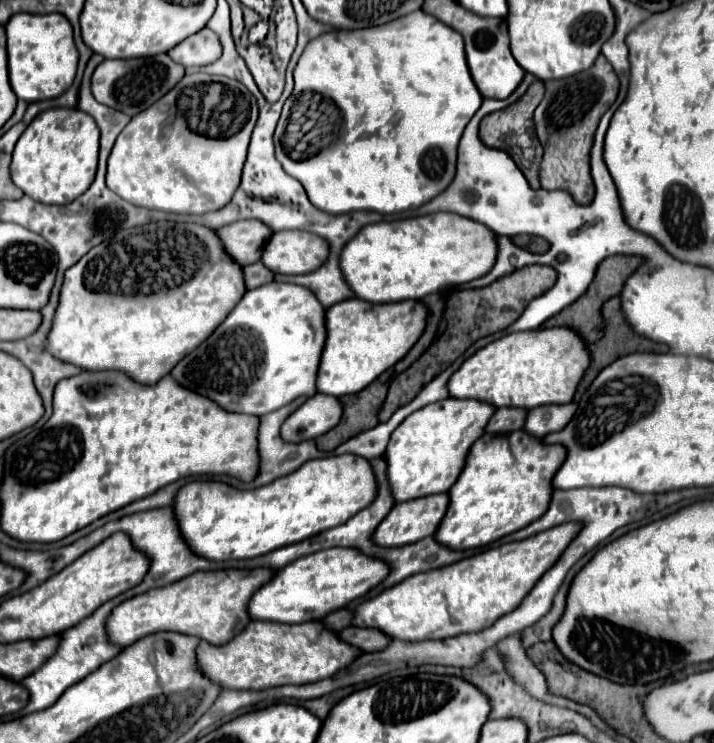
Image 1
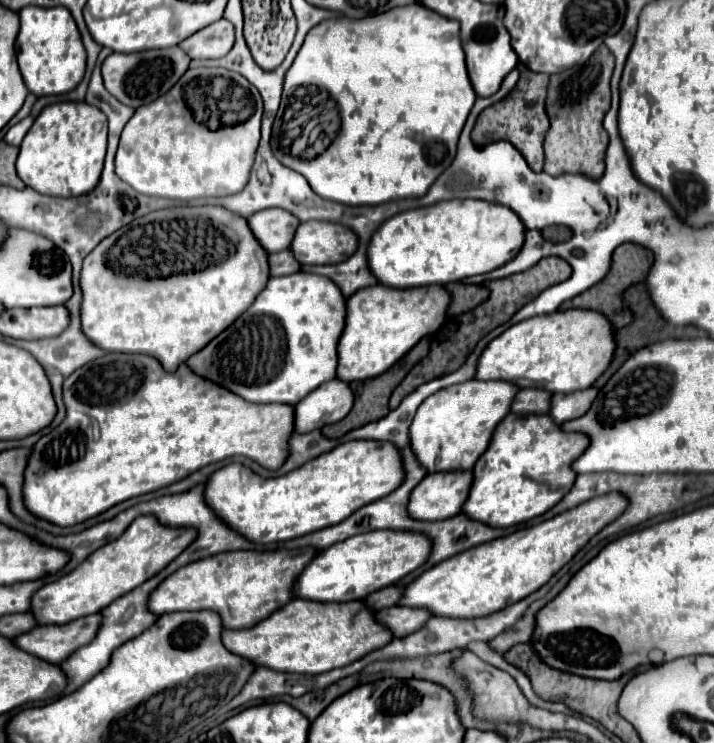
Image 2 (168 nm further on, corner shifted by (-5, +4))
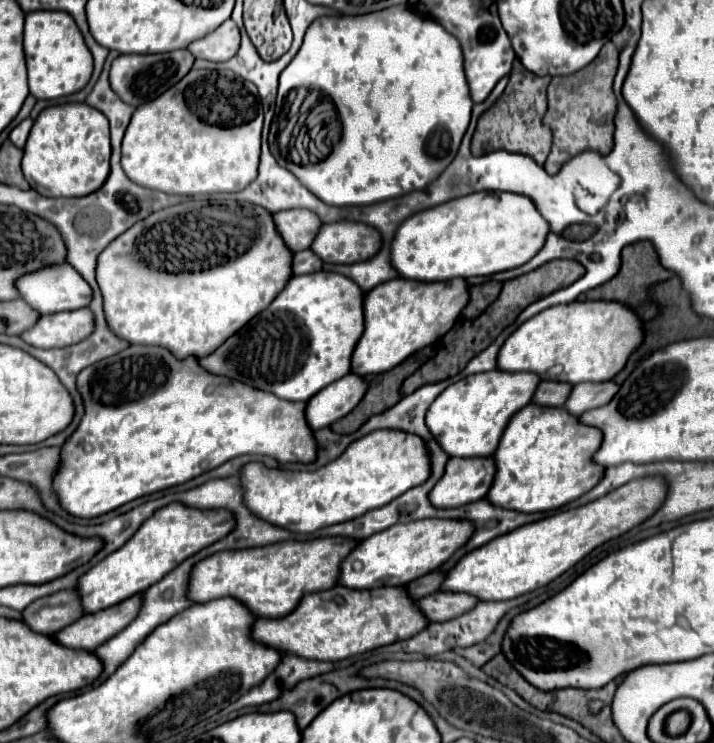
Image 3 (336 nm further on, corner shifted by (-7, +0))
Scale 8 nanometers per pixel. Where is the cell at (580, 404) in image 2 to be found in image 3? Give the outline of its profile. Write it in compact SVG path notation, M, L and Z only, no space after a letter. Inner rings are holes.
M582 382L576 384L568 402L564 404L564 408L574 414L574 416L582 416L582 412L598 408L602 404L608 404L616 392L618 392L618 384L616 382Z

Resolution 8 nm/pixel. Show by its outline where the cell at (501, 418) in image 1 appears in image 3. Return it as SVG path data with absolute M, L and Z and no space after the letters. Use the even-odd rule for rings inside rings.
M542 380L532 402L542 406L562 406L566 396L570 396L572 384L550 384L550 380Z

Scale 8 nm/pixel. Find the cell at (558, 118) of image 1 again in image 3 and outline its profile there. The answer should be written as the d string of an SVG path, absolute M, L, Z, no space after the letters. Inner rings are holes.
M606 42L598 58L586 68L570 76L554 76L548 86L548 110L542 122L552 132L552 152L544 162L548 174L556 174L562 164L584 150L598 150L608 154L612 150L614 134L614 114L616 114L616 96L612 92L612 80L618 68L618 50L612 42Z

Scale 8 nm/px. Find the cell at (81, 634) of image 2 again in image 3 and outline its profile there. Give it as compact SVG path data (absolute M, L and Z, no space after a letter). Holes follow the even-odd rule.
M134 594L116 606L104 608L102 612L86 614L68 628L56 632L54 640L70 648L94 650L112 636L116 636L122 628L126 628L138 616L140 604L142 604L142 594Z

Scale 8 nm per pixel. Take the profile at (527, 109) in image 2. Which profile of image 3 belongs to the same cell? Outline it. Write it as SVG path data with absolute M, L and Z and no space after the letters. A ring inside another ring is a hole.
M520 60L514 62L510 72L510 82L502 96L480 116L478 120L478 138L472 136L472 154L482 156L492 150L506 150L506 152L518 152L526 154L536 160L536 164L544 164L550 146L552 146L552 134L542 124L542 112L546 112L546 88L550 84L550 76L534 76L528 72Z

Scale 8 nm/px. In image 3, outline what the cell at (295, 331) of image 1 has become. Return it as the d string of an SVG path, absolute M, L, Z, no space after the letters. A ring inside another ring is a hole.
M314 272L304 276L292 276L286 288L276 300L252 318L242 330L228 338L216 352L200 358L200 364L218 376L236 378L254 388L274 392L284 400L310 400L322 388L340 380L350 372L350 352L358 344L364 331L364 292L350 278L338 272Z

